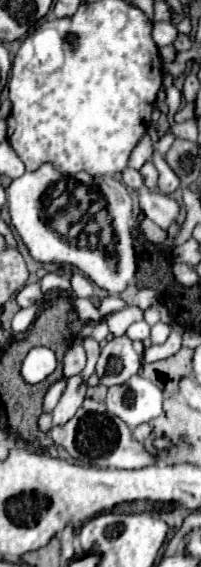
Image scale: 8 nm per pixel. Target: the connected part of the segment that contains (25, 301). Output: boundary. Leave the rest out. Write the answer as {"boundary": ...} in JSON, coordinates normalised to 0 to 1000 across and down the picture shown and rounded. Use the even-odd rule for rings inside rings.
{"boundary":[[[179,497],[179,501],[129,501],[129,504],[90,515],[80,533],[90,533],[100,543],[149,543],[159,536],[179,536],[179,533],[209,529],[209,526],[219,526],[219,519],[209,519],[209,511],[199,511],[199,501]]]}

